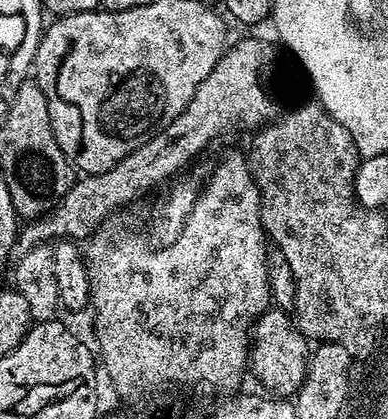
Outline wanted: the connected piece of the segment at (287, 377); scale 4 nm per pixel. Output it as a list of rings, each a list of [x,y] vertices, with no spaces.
[[[268,309],[260,315],[259,320],[255,322],[251,336],[249,367],[253,375],[255,371],[256,377],[263,382],[264,392],[275,397],[298,395],[307,376],[308,358],[308,340],[301,334],[294,318],[288,312]]]

